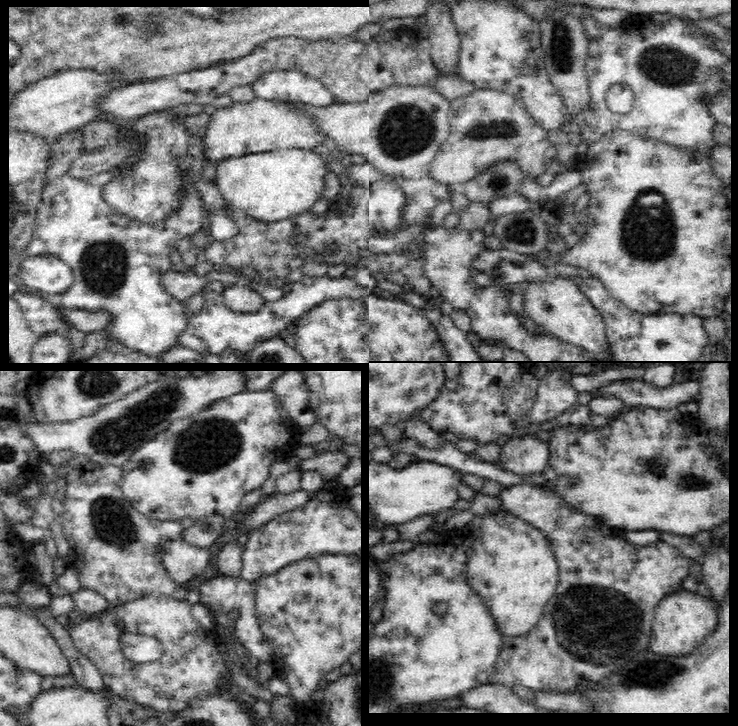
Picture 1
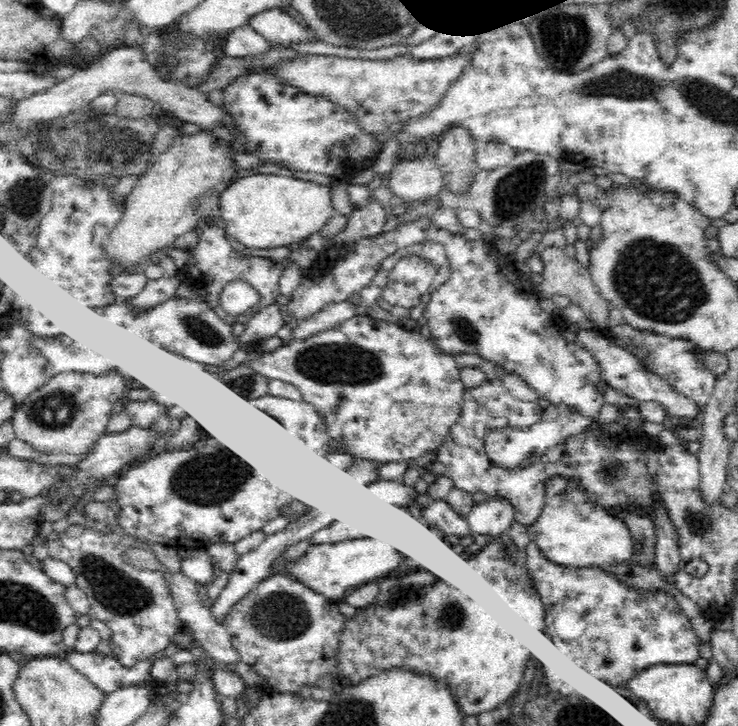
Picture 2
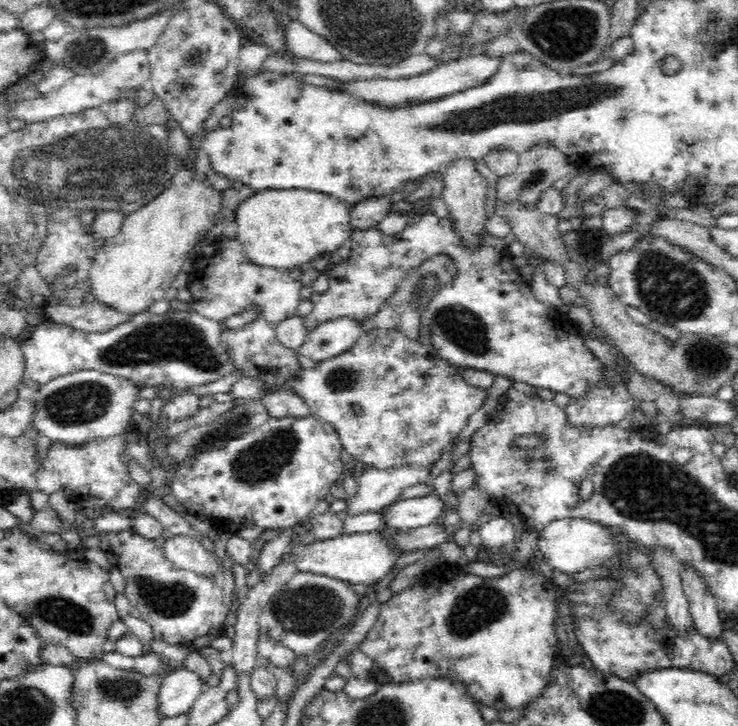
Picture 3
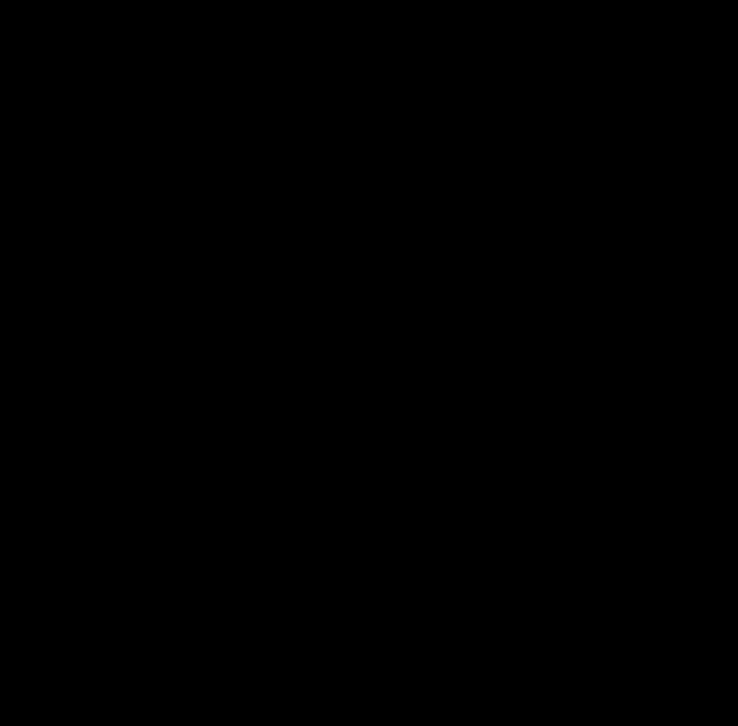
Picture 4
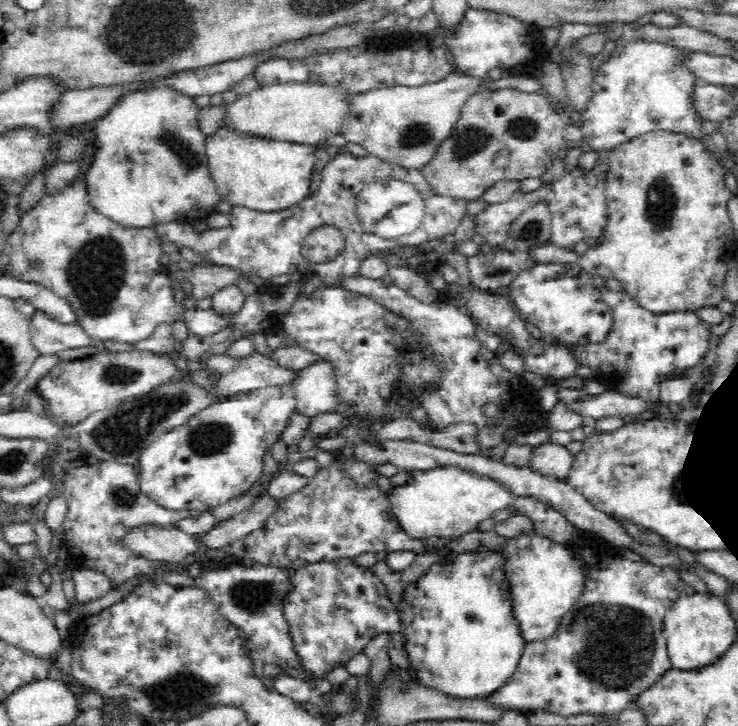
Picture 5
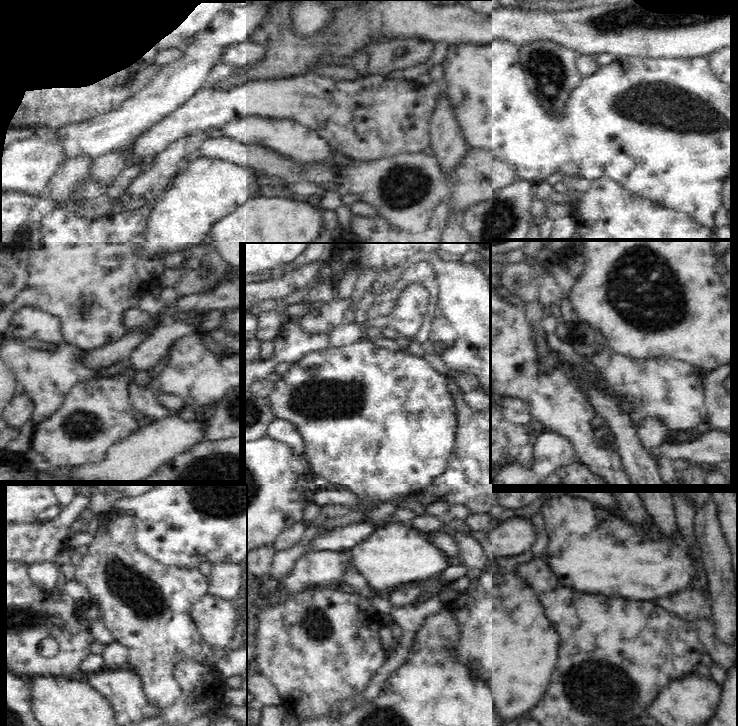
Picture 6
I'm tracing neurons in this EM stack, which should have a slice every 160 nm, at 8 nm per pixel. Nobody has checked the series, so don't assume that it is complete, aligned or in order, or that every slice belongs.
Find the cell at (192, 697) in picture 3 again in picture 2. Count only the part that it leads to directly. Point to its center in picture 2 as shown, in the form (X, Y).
(121, 708)

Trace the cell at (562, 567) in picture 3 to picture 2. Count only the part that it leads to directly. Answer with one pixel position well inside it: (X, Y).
(571, 532)

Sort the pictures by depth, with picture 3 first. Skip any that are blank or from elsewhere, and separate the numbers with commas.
3, 2, 6, 1, 5

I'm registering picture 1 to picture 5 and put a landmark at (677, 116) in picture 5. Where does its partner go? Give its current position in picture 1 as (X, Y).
(669, 114)

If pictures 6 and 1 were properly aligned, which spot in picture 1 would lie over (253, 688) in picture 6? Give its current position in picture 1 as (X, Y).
(240, 643)

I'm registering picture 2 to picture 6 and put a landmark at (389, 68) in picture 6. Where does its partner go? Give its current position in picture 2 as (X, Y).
(404, 40)

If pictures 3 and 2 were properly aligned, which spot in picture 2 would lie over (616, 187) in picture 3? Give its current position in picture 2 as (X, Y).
(607, 183)

